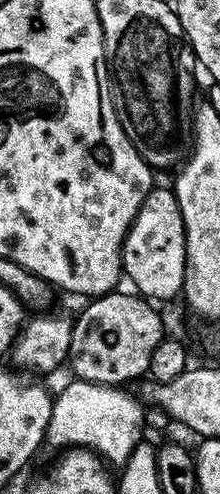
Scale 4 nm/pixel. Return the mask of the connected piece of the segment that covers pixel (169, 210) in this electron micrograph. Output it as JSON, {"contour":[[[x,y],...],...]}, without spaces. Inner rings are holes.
{"contour":[[[153,187],[142,202],[130,230],[124,235],[122,272],[132,279],[131,287],[149,301],[172,300],[184,290],[186,234],[178,198],[171,187]]]}

